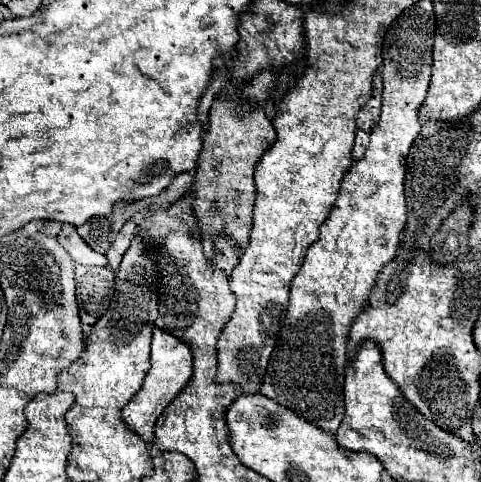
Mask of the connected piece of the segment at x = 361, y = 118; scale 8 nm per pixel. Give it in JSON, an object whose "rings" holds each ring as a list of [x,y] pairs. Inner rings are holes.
{"rings":[[[362,108],[362,110],[356,114],[356,126],[358,126],[360,130],[364,130],[364,132],[370,132],[370,130],[374,128],[372,114],[370,114],[366,108]]]}

